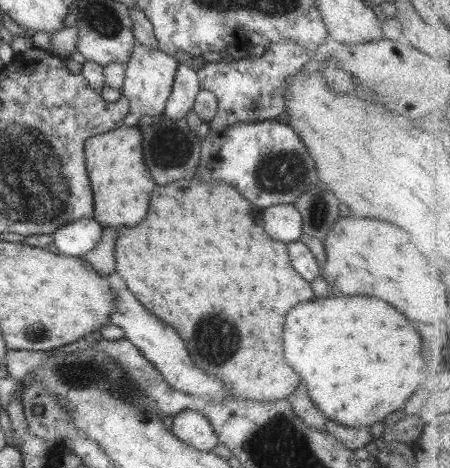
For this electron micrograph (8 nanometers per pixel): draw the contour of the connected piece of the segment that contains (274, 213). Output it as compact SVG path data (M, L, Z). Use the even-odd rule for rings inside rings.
M275 204L263 210L264 230L282 243L300 241L303 236L303 219L293 204Z

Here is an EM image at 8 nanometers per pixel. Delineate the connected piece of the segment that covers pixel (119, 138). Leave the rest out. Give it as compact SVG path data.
M120 126L85 142L86 170L94 194L94 221L103 228L116 230L122 226L137 226L148 214L148 202L154 190L154 179L142 154L142 135L139 127Z

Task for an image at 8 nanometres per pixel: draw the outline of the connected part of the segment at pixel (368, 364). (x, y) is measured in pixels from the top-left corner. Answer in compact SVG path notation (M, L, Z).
M368 296L315 297L310 302L300 302L286 318L284 356L310 388L310 398L316 406L329 420L350 428L370 428L374 422L381 422L382 418L406 404L426 378L418 332L396 308Z

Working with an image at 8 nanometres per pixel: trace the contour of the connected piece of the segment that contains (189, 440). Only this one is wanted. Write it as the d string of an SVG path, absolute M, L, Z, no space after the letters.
M182 410L176 414L171 428L174 436L196 450L212 451L219 443L210 420L198 410Z

